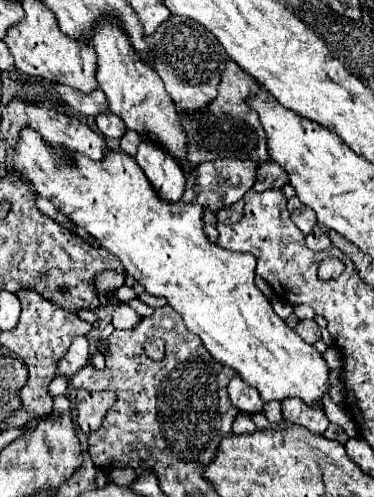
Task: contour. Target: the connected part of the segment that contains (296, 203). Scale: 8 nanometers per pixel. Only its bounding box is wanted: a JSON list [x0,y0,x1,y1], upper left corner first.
[288,196,316,234]

